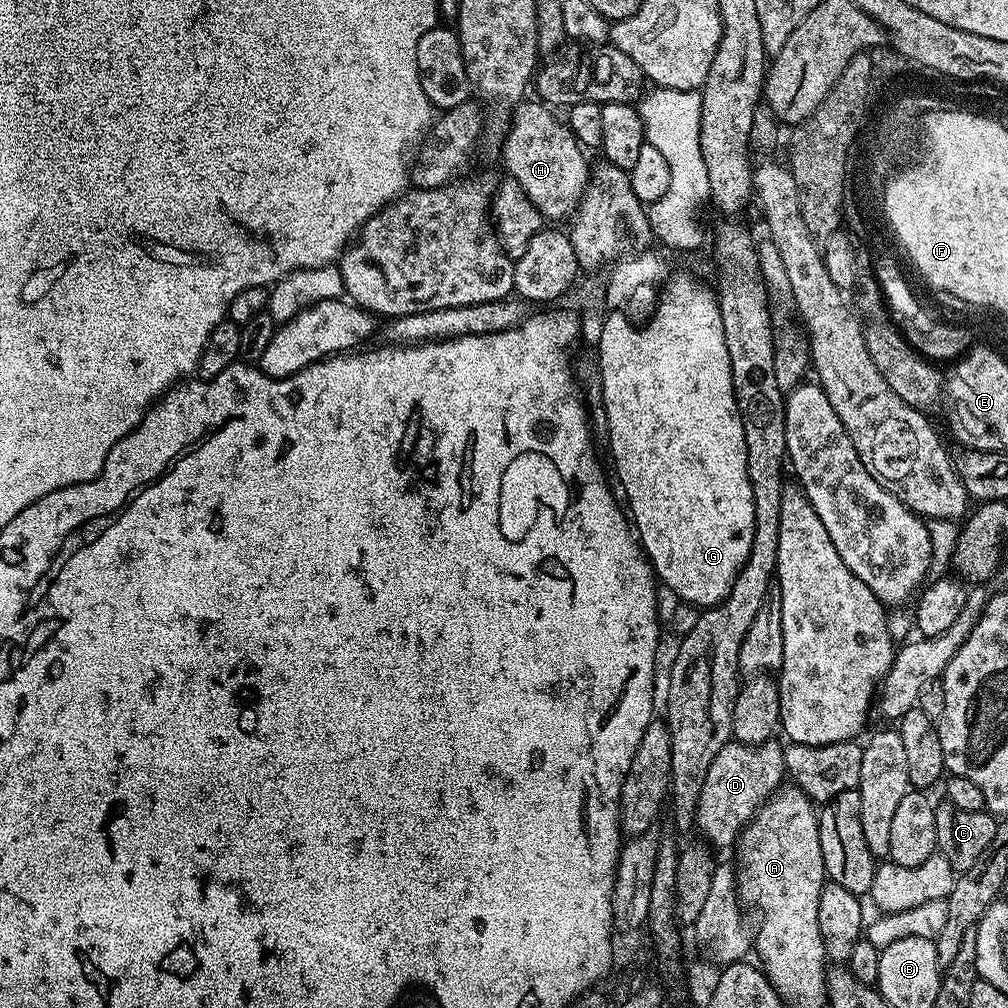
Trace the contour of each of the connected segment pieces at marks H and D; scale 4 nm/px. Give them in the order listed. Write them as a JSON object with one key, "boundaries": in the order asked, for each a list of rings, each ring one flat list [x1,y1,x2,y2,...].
{"boundaries":[[[525,98,511,109,512,125,504,136,504,168,522,186,545,221,560,222,556,220,567,221,575,213,584,197,590,163,567,123,552,112,549,105,536,98]],[[779,739,764,744,738,744,729,742,718,750,718,758,710,765,706,782,702,782,702,798,698,798,695,827,713,849,727,844,735,845,744,828,752,823,760,805,781,787,785,779,784,748]]]}

